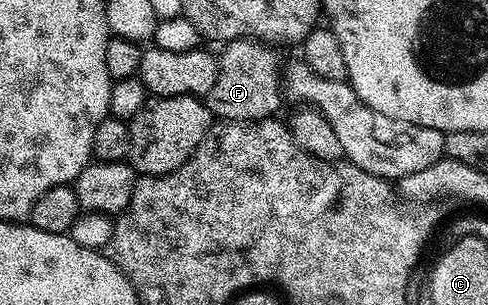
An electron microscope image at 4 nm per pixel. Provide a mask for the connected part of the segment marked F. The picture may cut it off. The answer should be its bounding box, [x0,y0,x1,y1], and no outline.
[207,39,280,121]

